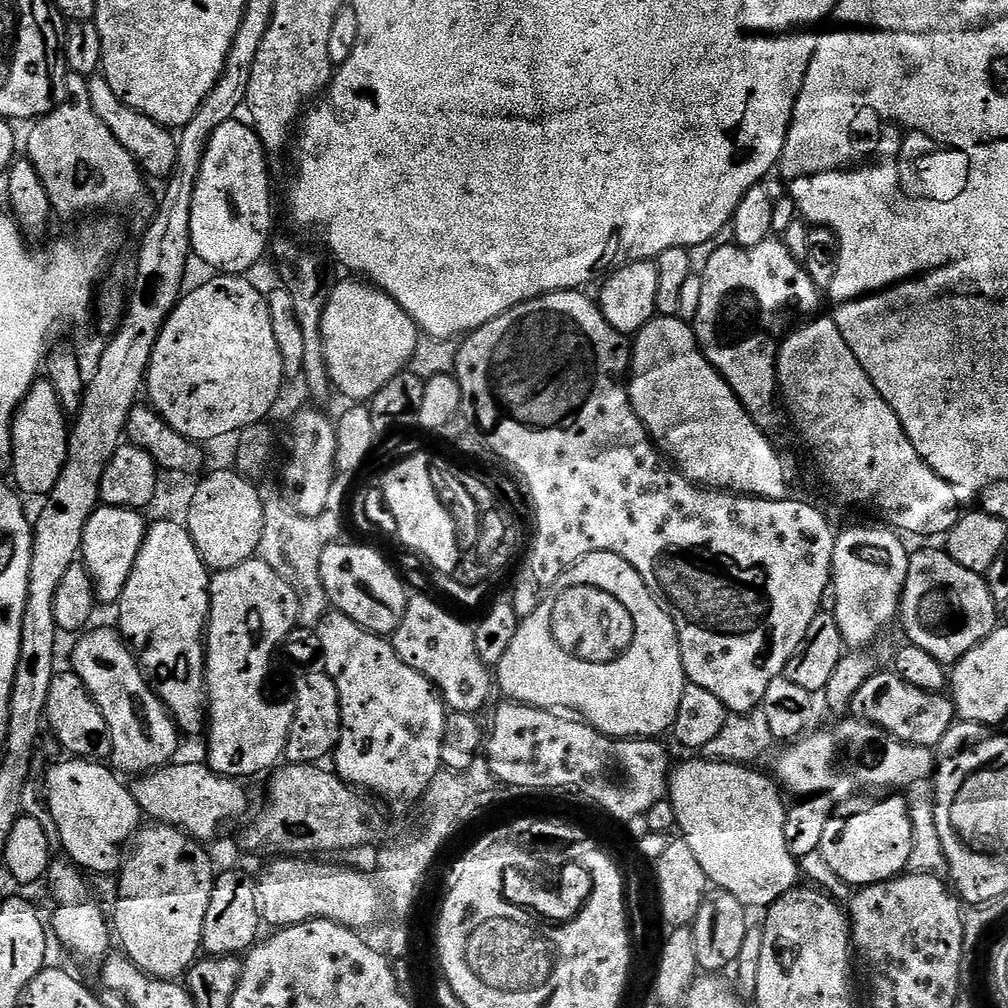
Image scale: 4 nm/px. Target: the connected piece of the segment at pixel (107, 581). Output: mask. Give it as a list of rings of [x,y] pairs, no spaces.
[[[107,506],[97,507],[96,513],[86,522],[86,530],[82,534],[82,546],[80,556],[84,569],[88,571],[88,577],[92,579],[92,586],[96,589],[96,598],[101,605],[115,605],[124,592],[126,582],[134,570],[134,562],[138,558],[138,550],[144,541],[146,531],[146,520],[143,520],[141,513],[135,508],[110,508]]]

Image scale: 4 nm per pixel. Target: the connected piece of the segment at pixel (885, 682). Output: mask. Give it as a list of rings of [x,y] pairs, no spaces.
[[[880,670],[875,676],[871,676],[862,690],[854,694],[851,711],[865,724],[882,729],[903,744],[931,749],[942,742],[942,738],[952,729],[957,719],[956,705],[947,695],[918,690],[918,686],[910,686],[892,670]]]

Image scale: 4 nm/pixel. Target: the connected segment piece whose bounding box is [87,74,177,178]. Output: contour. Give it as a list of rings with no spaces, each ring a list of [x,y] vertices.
[[[97,74],[91,77],[87,81],[87,85],[88,101],[94,114],[98,114],[98,118],[102,118],[102,122],[106,122],[110,134],[114,134],[114,138],[118,138],[118,142],[122,142],[124,149],[136,159],[136,167],[140,169],[141,173],[145,177],[167,178],[174,170],[177,137],[169,129],[154,122],[154,118],[146,118],[146,114],[126,106],[126,102],[122,102],[122,98],[118,98],[118,94],[114,94],[114,90],[103,75]]]

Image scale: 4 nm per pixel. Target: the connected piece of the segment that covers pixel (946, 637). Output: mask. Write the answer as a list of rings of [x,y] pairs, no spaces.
[[[924,548],[908,557],[904,592],[900,595],[898,624],[904,627],[905,641],[926,650],[930,658],[945,666],[955,665],[967,652],[977,648],[998,627],[998,606],[988,589],[987,579],[966,566],[958,566],[947,551]]]

